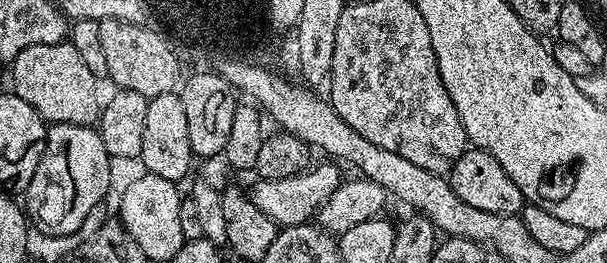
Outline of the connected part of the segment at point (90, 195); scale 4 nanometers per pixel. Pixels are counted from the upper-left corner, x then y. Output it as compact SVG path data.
M57 122L48 125L47 143L43 149L41 160L37 164L37 172L33 172L33 180L29 180L25 191L25 213L30 225L40 235L63 237L75 233L85 223L85 216L108 197L109 164L111 155L105 152L105 140L101 140L95 126L78 126Z

